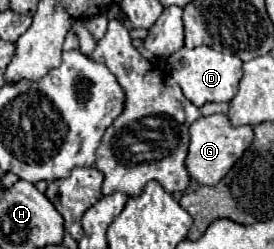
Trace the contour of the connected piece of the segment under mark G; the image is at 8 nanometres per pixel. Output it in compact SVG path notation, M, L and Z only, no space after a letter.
M209 115L209 117L199 117L191 127L189 127L189 151L185 159L187 173L193 181L199 185L217 185L227 171L235 165L235 161L245 153L249 143L253 141L253 127L251 125L241 125L233 127L227 119L227 115Z

